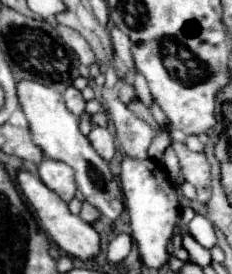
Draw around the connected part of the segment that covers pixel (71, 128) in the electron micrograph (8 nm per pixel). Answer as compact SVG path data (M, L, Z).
M20 81L18 83L18 99L20 99L20 105L22 105L28 121L30 121L32 139L44 151L44 157L70 165L74 169L74 179L76 179L78 191L84 195L84 199L100 211L102 219L116 221L124 211L120 183L112 175L108 163L94 151L90 141L80 133L78 117L66 109L62 95L46 85Z

